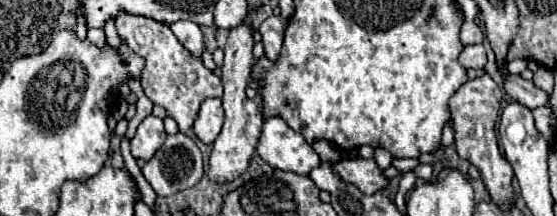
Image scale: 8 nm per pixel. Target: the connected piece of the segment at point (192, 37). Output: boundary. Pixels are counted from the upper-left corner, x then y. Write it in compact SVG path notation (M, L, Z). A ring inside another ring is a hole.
M174 22L174 24L170 24L170 28L176 34L176 38L184 44L184 48L188 48L190 52L196 52L196 56L202 54L204 42L202 42L202 32L200 32L198 24Z

